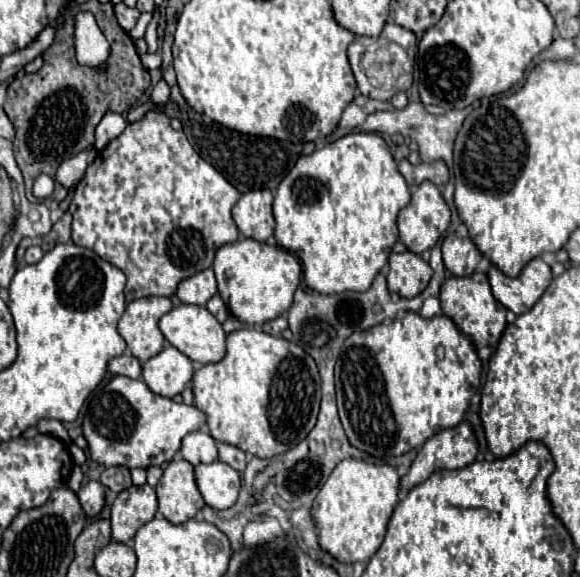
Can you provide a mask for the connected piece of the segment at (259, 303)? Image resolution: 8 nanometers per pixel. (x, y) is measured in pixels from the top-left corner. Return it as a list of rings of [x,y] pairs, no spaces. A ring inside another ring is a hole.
[[[252,238],[224,244],[216,252],[212,268],[218,280],[220,296],[226,300],[230,312],[246,324],[264,324],[284,314],[292,306],[292,296],[302,274],[302,266],[292,252]]]

